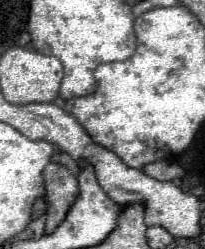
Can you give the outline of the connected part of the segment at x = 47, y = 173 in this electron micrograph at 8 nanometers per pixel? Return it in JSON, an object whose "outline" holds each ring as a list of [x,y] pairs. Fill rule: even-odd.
{"outline":[[[49,162],[43,170],[47,186],[47,226],[45,232],[53,232],[65,218],[67,210],[77,198],[77,178],[65,166]]]}

